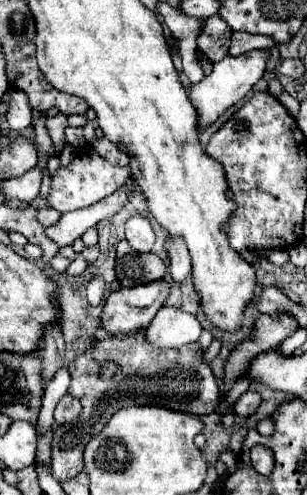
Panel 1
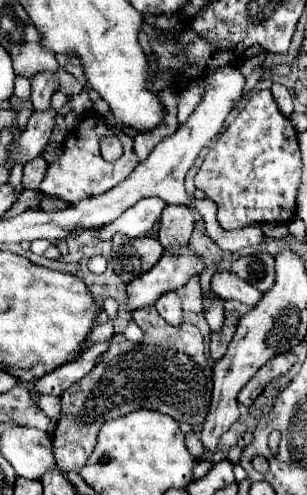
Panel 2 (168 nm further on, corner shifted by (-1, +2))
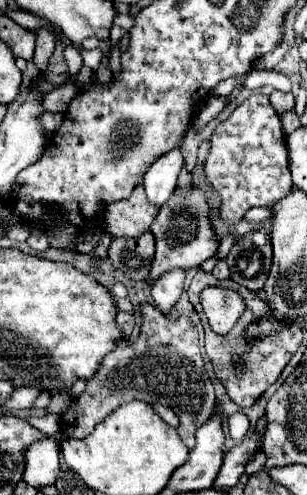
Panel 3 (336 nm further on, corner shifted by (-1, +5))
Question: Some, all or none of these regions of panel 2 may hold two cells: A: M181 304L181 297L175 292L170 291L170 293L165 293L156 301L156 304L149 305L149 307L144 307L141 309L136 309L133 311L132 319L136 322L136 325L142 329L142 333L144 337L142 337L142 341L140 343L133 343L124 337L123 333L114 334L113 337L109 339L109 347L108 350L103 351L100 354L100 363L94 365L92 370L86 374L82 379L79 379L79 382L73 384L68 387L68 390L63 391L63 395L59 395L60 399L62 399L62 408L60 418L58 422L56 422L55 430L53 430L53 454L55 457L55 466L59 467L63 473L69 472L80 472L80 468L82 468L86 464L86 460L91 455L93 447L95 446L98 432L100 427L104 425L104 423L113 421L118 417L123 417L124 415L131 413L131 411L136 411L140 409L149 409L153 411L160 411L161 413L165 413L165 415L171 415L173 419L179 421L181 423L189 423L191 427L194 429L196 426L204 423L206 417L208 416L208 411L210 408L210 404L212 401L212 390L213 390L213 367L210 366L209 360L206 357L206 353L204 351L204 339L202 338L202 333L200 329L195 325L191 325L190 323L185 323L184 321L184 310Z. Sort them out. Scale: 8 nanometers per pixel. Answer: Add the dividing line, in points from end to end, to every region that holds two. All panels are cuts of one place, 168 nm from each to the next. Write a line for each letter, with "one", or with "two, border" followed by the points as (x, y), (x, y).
A: two, border (153, 305), (155, 311), (170, 325), (180, 326), (184, 321)

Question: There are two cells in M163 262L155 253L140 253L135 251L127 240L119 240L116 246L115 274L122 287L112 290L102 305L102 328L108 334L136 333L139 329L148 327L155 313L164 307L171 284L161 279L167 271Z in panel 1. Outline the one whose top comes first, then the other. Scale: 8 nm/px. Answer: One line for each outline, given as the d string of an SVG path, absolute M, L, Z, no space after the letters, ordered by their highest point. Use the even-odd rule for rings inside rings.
M119 240L116 246L116 280L123 287L136 287L158 281L167 271L163 259L155 253L140 253L127 240Z
M165 279L151 281L136 287L121 287L105 297L102 305L102 328L108 334L136 333L139 329L148 327L159 308L164 307L165 299L169 297L171 284Z

